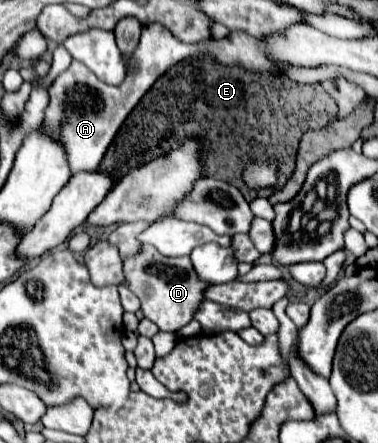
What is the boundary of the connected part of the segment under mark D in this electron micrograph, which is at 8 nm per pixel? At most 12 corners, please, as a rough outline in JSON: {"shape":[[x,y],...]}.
{"shape":[[150,245],[124,261],[130,291],[160,331],[180,331],[210,283],[190,257]]}

